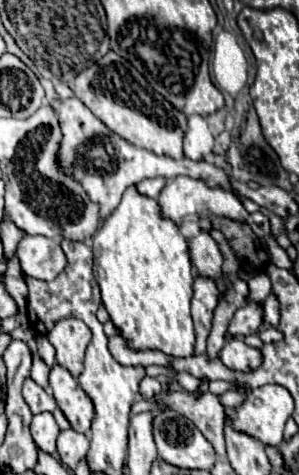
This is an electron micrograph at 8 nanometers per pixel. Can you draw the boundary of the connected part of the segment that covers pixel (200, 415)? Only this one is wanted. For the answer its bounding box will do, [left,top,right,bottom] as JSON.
[150,390,224,454]

